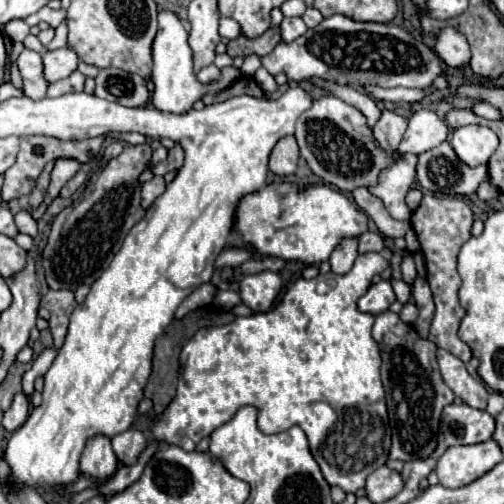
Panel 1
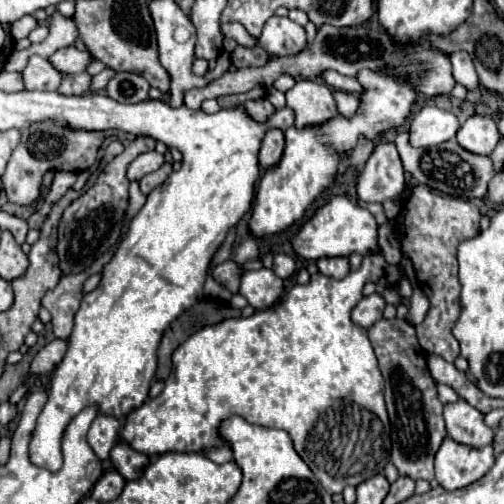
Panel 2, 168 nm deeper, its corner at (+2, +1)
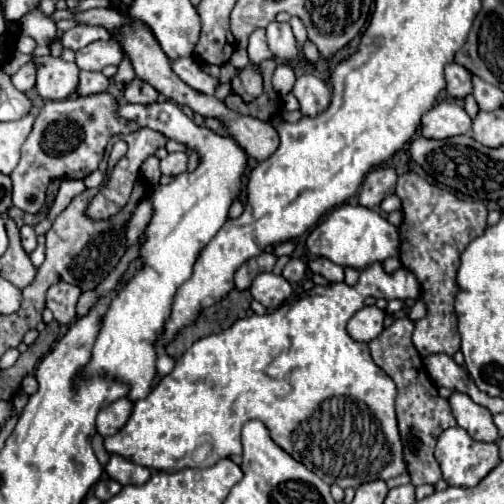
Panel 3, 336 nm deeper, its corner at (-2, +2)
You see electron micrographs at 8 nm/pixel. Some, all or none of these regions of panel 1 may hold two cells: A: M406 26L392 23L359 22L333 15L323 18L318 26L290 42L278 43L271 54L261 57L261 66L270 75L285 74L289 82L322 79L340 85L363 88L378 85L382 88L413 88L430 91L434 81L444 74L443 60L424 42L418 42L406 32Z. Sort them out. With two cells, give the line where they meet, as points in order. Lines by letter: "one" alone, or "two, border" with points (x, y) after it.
A: one

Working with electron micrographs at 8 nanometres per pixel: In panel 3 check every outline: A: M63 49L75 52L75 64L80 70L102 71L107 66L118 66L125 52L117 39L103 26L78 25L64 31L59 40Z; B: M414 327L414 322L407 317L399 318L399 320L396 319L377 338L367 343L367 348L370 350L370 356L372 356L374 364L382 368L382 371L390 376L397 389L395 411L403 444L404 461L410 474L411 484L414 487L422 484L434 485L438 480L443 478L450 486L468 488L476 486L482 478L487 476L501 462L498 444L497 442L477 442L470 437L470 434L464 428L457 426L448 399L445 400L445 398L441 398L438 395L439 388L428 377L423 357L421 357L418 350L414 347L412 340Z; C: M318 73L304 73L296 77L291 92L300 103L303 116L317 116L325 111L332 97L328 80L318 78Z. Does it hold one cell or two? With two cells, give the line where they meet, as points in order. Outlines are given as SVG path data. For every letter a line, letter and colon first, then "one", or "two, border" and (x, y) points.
A: two, border (113, 37), (87, 43), (75, 52)
B: two, border (456, 425), (448, 427), (436, 440), (434, 456), (443, 477)
C: one

